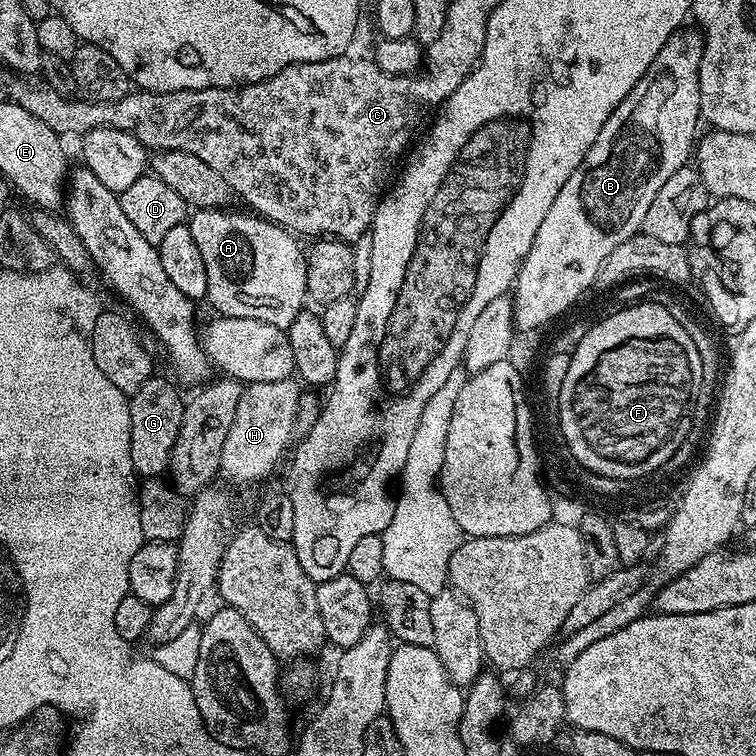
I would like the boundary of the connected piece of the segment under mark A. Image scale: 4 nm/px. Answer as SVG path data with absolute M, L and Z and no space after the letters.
M202 208L193 211L187 221L190 234L194 234L194 242L198 242L198 250L202 253L202 262L206 266L207 303L212 303L221 316L254 318L258 322L270 322L270 326L286 330L294 322L294 318L298 318L308 296L305 249L287 228L281 228L263 216L249 214L247 211L232 211Z

